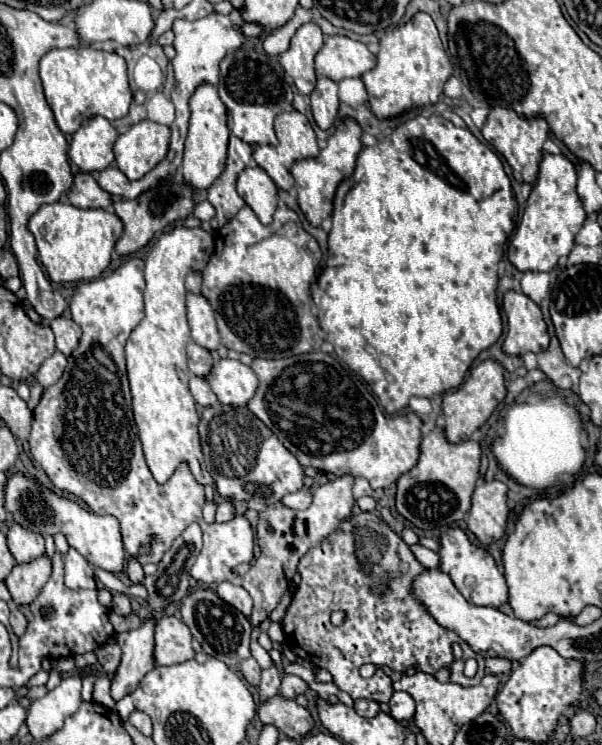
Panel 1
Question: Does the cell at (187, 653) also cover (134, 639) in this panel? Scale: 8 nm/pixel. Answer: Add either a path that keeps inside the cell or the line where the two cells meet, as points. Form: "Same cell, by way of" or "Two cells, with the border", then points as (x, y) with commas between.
Two cells, with the border (156, 621), (156, 628), (154, 633), (154, 659), (156, 660), (156, 663), (158, 665)

